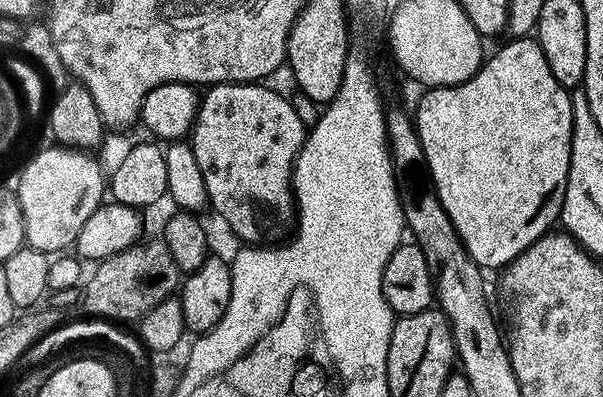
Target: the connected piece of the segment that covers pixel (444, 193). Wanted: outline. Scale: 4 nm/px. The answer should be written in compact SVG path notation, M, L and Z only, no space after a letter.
M514 37L509 40L494 56L492 54L483 62L482 67L470 80L451 87L432 87L425 92L426 96L418 103L418 115L416 111L416 126L418 136L422 142L422 148L426 154L426 169L428 178L433 183L436 193L440 197L440 205L448 213L460 241L468 249L472 261L476 261L479 267L505 268L520 253L524 253L533 245L541 235L551 230L553 223L559 222L562 213L562 203L565 201L565 187L569 177L569 155L572 145L573 111L570 104L570 91L552 77L552 69L548 69L548 61L540 49L540 45L530 37Z

